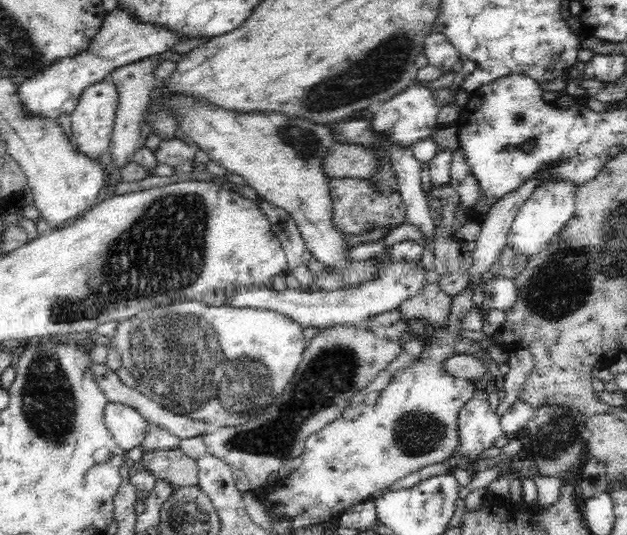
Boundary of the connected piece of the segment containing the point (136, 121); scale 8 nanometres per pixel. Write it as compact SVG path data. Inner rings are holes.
M160 55L144 57L142 60L115 68L108 74L108 79L116 85L118 90L118 106L108 152L111 152L111 158L113 158L114 164L119 166L119 170L132 161L135 150L142 148L146 138L152 133L150 123L147 120L147 107L150 104L149 95L157 84L152 72L163 61Z

